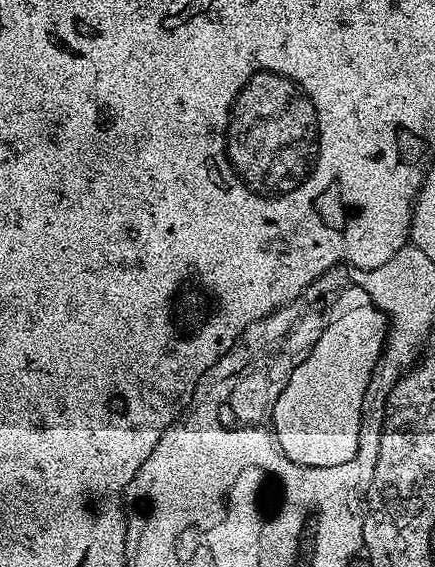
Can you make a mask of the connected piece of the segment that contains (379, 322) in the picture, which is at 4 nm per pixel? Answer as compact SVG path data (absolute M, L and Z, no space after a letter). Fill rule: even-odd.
M354 289L336 308L336 315L321 331L320 338L313 345L310 358L300 368L286 374L285 391L277 399L275 417L269 423L275 429L275 441L280 454L293 459L295 466L337 467L343 463L343 449L358 449L358 432L361 431L362 417L367 400L367 388L375 371L375 353L379 353L379 341L383 341L383 317L371 309L371 301L363 297L363 291ZM335 413L343 421L335 421ZM331 433L343 433L339 441Z

